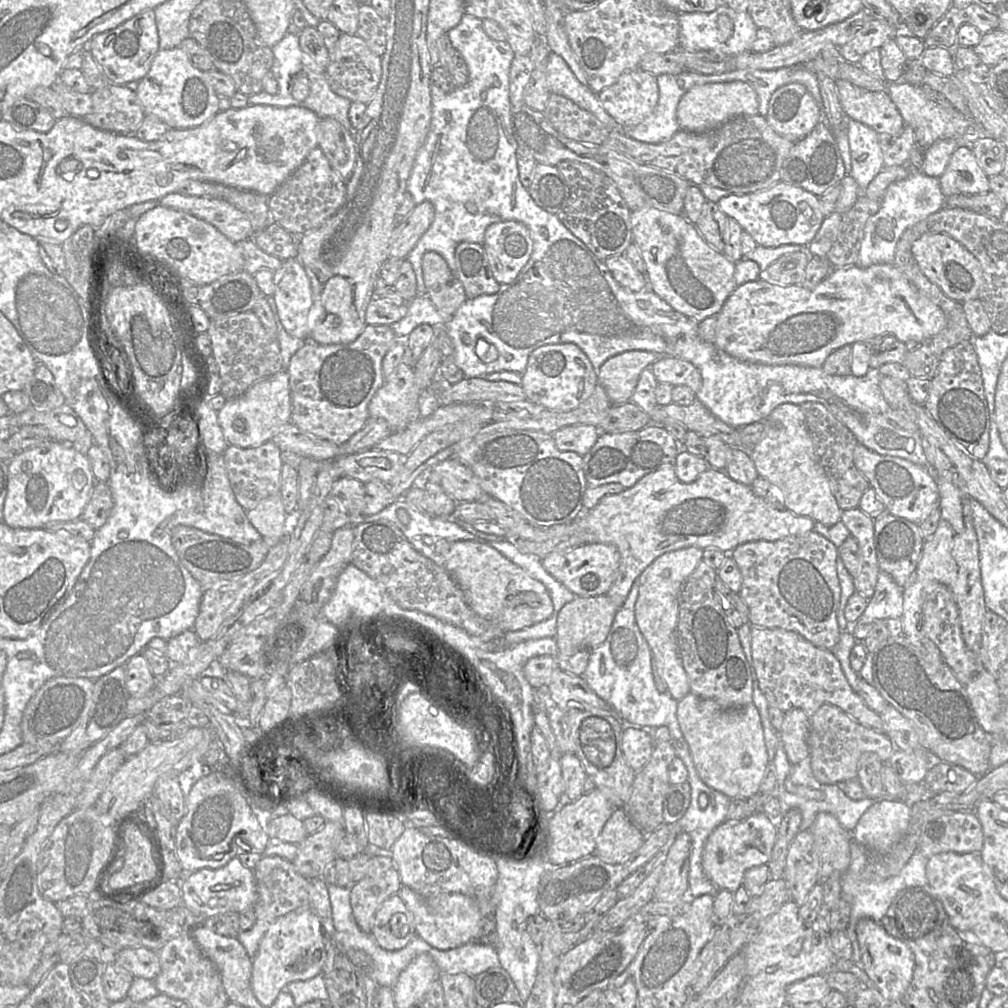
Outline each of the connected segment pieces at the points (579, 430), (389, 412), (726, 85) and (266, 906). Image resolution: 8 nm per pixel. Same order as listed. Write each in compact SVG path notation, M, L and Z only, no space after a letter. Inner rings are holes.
M578 424L558 430L553 438L560 451L572 451L583 456L591 450L600 435L599 428Z
M401 363L368 405L370 418L384 419L392 432L404 430L419 418L421 390L415 383L414 365Z
M742 81L707 83L690 88L680 99L676 117L682 131L703 133L739 116L758 114L758 97L755 90Z
M263 856L254 867L253 873L258 893L253 907L257 920L273 923L290 912L311 909L310 880L299 874L293 863L279 856Z

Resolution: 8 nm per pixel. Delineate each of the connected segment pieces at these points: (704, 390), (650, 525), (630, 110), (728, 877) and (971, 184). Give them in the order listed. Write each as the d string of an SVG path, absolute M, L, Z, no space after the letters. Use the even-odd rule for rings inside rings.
M464 14L461 21L457 26L452 28L446 34L450 40L452 46L458 51L460 56L465 61L468 68L468 81L465 85L456 87L451 93L445 93L443 90L431 86L432 97L432 114L429 131L426 138L418 150L415 157L411 173L408 177L406 190L409 192L416 204L423 201L430 201L434 206L434 219L426 232L418 240L414 248L407 255L406 260L411 262L413 270L416 275L417 282L417 295L403 308L403 317L399 322L391 325L394 333L399 340L405 340L407 336L419 325L429 324L435 328L439 328L442 325L446 325L447 333L454 345L454 351L451 357L444 359L451 359L455 365L463 372L464 378L478 378L500 371L516 372L522 374L527 366L529 355L537 348L544 345L558 344L558 343L573 343L577 345L589 358L594 369L596 371L607 361L609 358L627 351L649 351L661 354L662 356L675 357L692 363L699 369L702 377L702 385L699 391L695 394L697 401L702 403L713 415L719 418L724 423L734 428L741 428L754 422L764 421L770 413L779 405L785 403L792 403L801 405L806 402L816 402L823 404L840 422L849 428L854 434L859 444L864 445L866 448L887 456L899 457L918 465L926 465L926 458L924 449L922 446L922 439L919 437L920 430L918 425L909 419L907 419L904 413L898 412L892 409L887 401L884 399L881 390L879 388L879 380L881 374L878 369L870 368L866 375L856 377L853 375L830 375L823 371L822 368L806 367L799 365L766 365L755 362L740 361L725 352L719 350L714 343L703 341L698 335L698 322L685 316L684 314L673 309L666 301L656 295L649 287L637 292L630 291L622 287L613 277L612 273L606 267L604 262L598 259L590 249L577 237L575 237L570 230L560 221L556 214L549 213L539 207L526 187L523 186L519 179L519 171L517 166L516 151L518 145L511 134L511 109L512 105L509 98L509 72L512 61L515 57L514 51L507 41L496 41L491 39L483 29L482 19L472 15ZM503 221L517 221L524 224L528 230L530 237L533 241L533 252L527 264L522 268L516 279L509 283L500 286L499 291L492 295L481 295L473 299L467 299L456 311L453 316L448 316L440 312L430 301L426 294L426 288L424 284L422 274L422 258L428 251L434 251L441 255L447 262L451 271L456 275L456 262L455 262L455 249L459 243L479 243L482 244L487 227L493 223Z
M665 463L654 472L642 477L632 487L626 488L619 494L603 497L591 510L583 507L579 516L572 522L548 527L538 527L524 522L510 530L503 529L492 520L476 521L470 524L479 532L504 537L511 543L518 538L545 541L562 535L570 535L578 536L584 543L605 543L615 546L620 553L618 575L606 595L617 607L621 607L640 574L664 553L688 547L717 549L730 553L737 546L747 542L777 541L789 536L807 534L814 530L815 521L810 517L796 515L789 510L775 509L756 496L749 486L731 479L725 471L708 468L695 481L683 483L676 476L673 463Z
M639 68L628 70L597 95L619 126L633 127L647 119L657 106L657 76Z
M761 811L738 822L725 821L711 833L705 843L703 869L706 876L717 888L734 894L742 887L745 871L769 862L776 836L776 822Z
M969 147L957 148L939 177L943 194L947 197L964 194L978 195L990 191L989 177L984 173Z

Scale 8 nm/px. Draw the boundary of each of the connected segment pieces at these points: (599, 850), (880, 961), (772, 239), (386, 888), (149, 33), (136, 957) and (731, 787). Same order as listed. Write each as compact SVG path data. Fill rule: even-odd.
M617 808L596 840L594 855L604 862L620 864L641 847L645 838L623 808Z
M862 919L856 927L857 939L861 953L860 965L884 998L903 1001L904 994L913 978L915 957L907 944L890 936L884 927L871 919Z
M783 181L754 193L728 195L721 198L717 205L725 215L733 218L749 233L758 246L763 247L808 245L825 218L818 196Z
M380 853L373 856L367 875L358 883L350 887L350 904L358 927L370 933L373 927L375 914L383 902L390 896L398 894L402 883L389 853Z
M144 10L116 28L93 36L85 46L101 67L107 83L125 85L131 81L141 80L148 73L159 51L154 10Z
M145 947L120 949L115 963L134 977L150 980L154 980L161 970L157 951Z
M690 692L678 701L676 714L700 779L730 799L755 795L769 764L763 726L755 705L725 709Z

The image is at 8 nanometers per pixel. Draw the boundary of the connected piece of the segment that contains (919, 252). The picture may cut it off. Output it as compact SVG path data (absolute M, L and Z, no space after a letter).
M926 233L913 243L911 251L921 272L947 297L958 302L979 298L983 285L981 265L959 242L943 233Z

